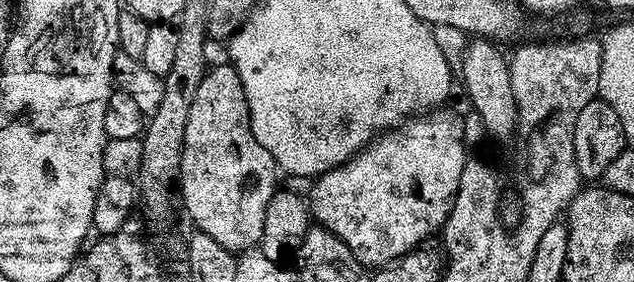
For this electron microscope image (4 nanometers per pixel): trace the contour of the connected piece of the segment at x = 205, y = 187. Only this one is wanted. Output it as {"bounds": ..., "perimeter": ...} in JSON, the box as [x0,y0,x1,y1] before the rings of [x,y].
{"bounds":[179,64,279,255],"perimeter":[[[224,64],[214,69],[212,66],[206,72],[191,103],[181,152],[179,189],[181,185],[181,201],[190,219],[197,224],[194,226],[200,232],[211,235],[211,239],[215,239],[215,243],[219,243],[219,247],[228,253],[240,255],[261,244],[264,212],[267,211],[271,195],[279,188],[279,170],[275,159],[271,159],[271,151],[267,151],[267,147],[263,147],[263,143],[259,143],[251,131],[247,95],[239,75],[232,64]]]}

